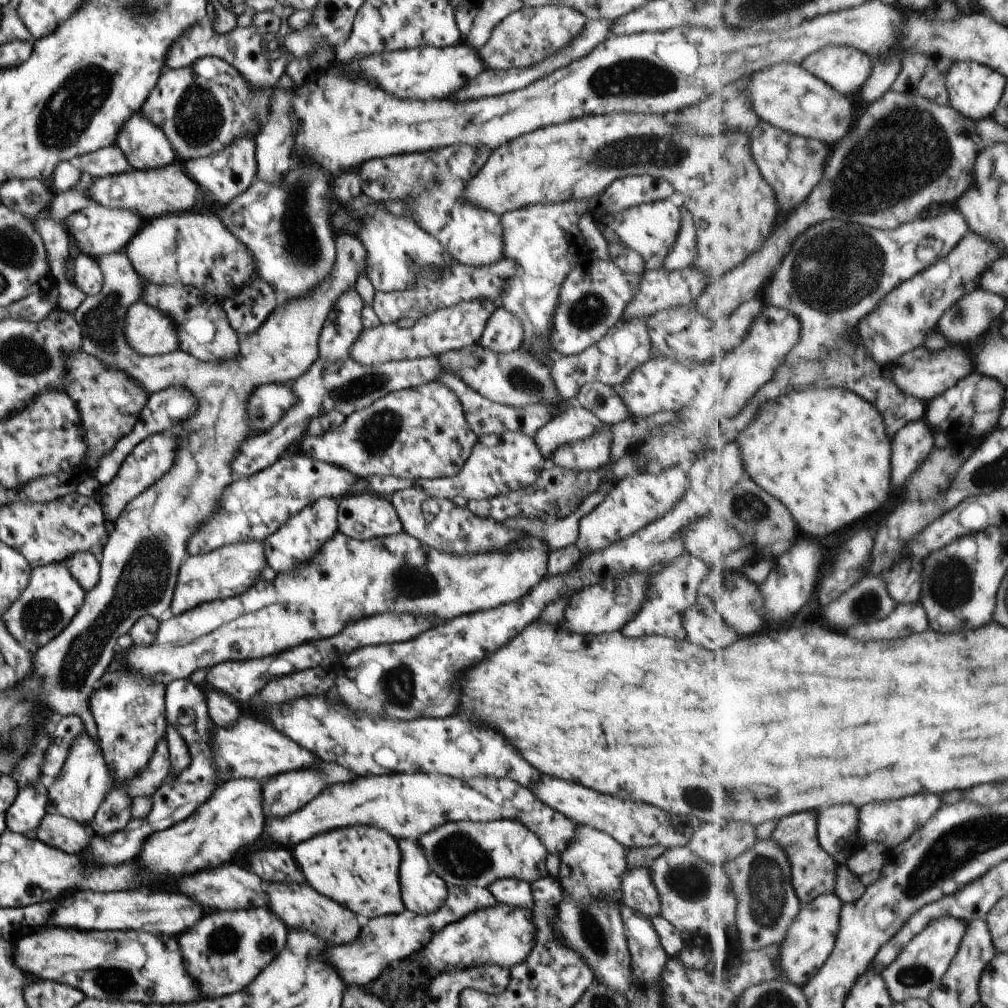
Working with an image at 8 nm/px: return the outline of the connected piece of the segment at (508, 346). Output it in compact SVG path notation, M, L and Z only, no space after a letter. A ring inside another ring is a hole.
M498 305L488 319L478 344L496 354L511 353L521 349L522 338L524 338L522 322L506 308Z

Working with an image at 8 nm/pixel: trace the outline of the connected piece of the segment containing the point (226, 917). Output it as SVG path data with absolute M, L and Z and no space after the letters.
M271 909L211 911L190 930L178 935L183 964L208 999L234 994L268 966L286 946L289 928Z

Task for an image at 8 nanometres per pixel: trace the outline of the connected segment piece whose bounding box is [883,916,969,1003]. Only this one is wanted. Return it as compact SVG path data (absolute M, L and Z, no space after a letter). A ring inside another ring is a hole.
M954 916L934 920L914 938L908 948L900 954L898 960L886 968L883 977L897 1003L913 998L929 1000L934 990L938 990L942 986L942 981L953 965L954 958L958 956L962 942L968 934L968 923L968 921L954 918Z

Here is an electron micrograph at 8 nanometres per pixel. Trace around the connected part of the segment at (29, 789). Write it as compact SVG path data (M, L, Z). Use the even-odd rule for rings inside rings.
M30 782L19 789L18 796L6 811L7 829L18 834L36 830L48 806L48 789L40 782Z

